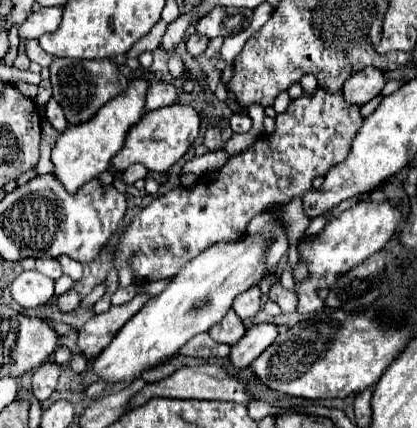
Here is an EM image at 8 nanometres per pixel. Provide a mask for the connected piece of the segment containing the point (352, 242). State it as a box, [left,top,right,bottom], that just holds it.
[297,202,401,314]

